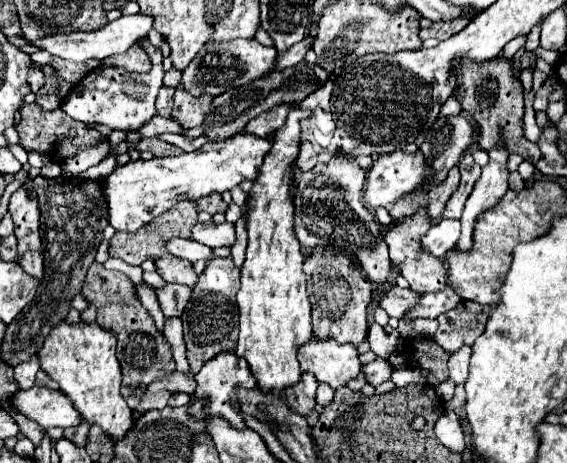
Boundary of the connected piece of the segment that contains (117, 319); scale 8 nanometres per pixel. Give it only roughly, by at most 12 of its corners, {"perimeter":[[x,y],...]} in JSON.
{"perimeter":[[95,261],[81,295],[117,337],[121,395],[137,407],[175,371],[135,285]]}

